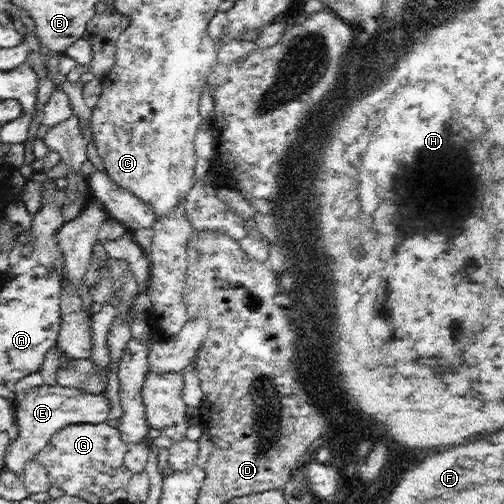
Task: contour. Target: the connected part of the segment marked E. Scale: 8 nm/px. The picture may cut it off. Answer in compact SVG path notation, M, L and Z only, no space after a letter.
M42 385L28 391L25 399L19 406L16 405L16 422L20 433L17 439L10 443L4 459L4 468L17 476L26 476L26 465L36 458L50 442L51 437L62 428L72 424L107 422L112 410L112 400L102 392L94 394L81 388L55 385Z

